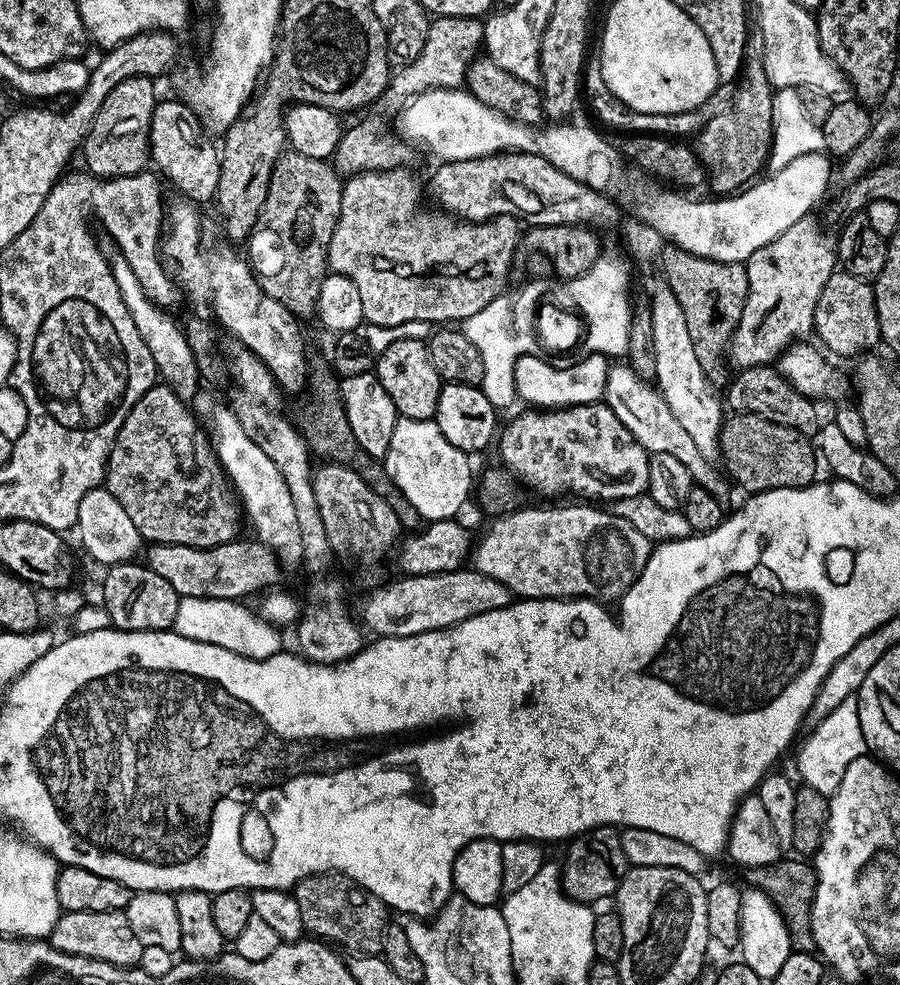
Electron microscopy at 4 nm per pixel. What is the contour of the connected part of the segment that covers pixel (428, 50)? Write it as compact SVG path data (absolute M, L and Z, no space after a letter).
M437 16L429 23L426 34L426 46L422 46L422 54L418 58L407 61L400 73L393 75L390 80L391 95L411 98L431 88L458 88L465 83L468 66L476 59L484 43L484 25L475 16Z

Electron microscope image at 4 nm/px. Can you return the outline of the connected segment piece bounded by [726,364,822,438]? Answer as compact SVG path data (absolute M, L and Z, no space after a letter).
M759 364L753 368L742 368L735 373L736 377L727 385L726 404L733 413L749 412L758 414L758 418L766 418L770 422L778 422L778 426L790 426L802 435L812 438L819 433L822 419L816 413L813 397L803 396L791 382L784 377L779 367L772 364Z

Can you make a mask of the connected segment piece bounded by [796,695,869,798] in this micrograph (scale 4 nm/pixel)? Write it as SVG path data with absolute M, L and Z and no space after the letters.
M855 695L846 698L832 714L826 715L826 718L814 725L811 731L804 741L799 741L801 744L796 752L796 768L800 771L800 780L804 786L830 798L838 790L838 782L842 782L846 766L850 766L854 758L869 751L860 725L859 699Z

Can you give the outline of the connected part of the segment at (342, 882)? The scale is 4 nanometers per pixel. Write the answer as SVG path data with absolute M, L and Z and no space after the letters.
M319 872L308 876L294 885L294 897L302 914L305 933L348 954L374 956L380 952L384 929L390 923L389 909L378 897L370 894L370 890L346 874Z

